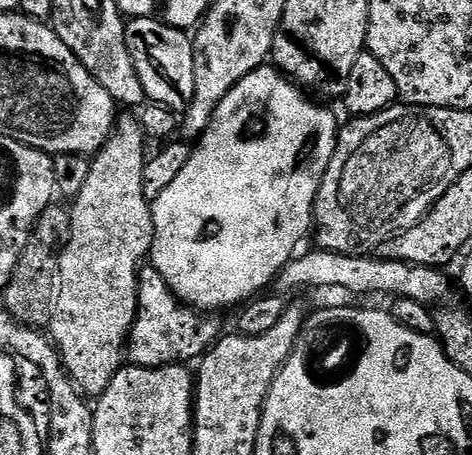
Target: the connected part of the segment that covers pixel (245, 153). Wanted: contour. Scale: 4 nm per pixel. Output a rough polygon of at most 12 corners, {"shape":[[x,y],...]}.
{"shape":[[277,67],[152,202],[149,263],[218,314],[311,235],[340,120]]}

